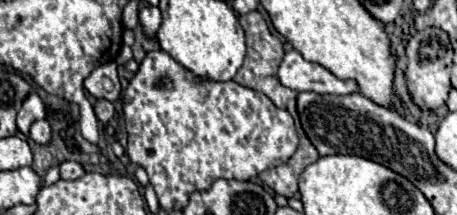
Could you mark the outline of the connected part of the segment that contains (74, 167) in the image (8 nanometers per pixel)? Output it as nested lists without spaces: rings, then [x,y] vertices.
[[[62,162],[62,164],[60,164],[60,176],[62,176],[64,180],[78,180],[78,178],[84,176],[84,174],[86,174],[86,170],[84,170],[84,166],[78,164],[78,162]]]

